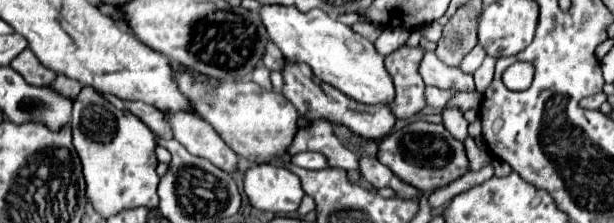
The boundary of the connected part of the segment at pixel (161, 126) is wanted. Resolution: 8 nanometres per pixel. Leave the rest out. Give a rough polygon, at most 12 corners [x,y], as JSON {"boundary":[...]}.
{"boundary":[[103,94],[113,106],[133,112],[153,130],[171,140],[173,132],[157,108],[145,102],[121,102]]}

